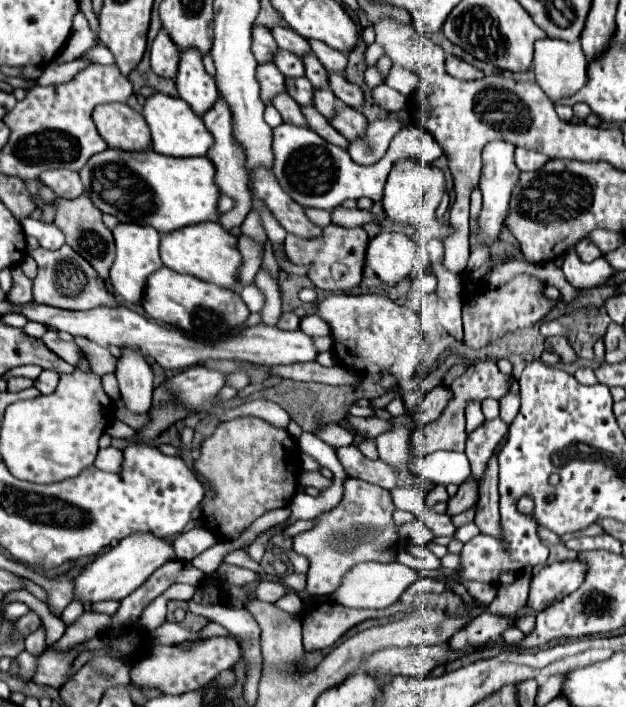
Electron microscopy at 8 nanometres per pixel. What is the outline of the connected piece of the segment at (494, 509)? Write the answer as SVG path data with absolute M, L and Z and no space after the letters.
M496 456L490 458L486 476L482 478L482 484L478 484L478 488L480 488L480 500L476 506L474 524L480 528L482 534L488 534L492 538L502 538L500 512L498 512L498 458Z

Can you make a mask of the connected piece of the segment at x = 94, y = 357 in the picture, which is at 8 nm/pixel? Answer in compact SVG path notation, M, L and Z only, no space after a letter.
M74 338L74 342L88 350L88 358L90 358L90 366L92 366L94 374L98 374L98 376L114 374L118 358L112 356L108 348L102 348L98 344L90 344L90 340L82 340L82 338Z

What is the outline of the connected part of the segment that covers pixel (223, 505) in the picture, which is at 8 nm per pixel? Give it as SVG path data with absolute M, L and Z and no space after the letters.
M240 416L228 422L220 422L214 434L202 440L200 458L194 462L194 468L200 474L204 474L210 486L214 488L214 496L206 490L206 498L202 500L202 522L216 534L226 532L226 524L228 524L228 534L240 532L248 528L264 512L288 506L296 494L296 486L298 486L296 478L302 472L300 452L296 442L290 438L288 430L274 428L272 424L254 416Z

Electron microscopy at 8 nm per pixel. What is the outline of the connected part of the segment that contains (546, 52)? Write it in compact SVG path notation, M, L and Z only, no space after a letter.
M544 38L544 40L536 40L536 44L534 44L536 82L552 102L572 96L574 92L578 92L578 88L582 88L586 84L586 64L588 64L588 60L586 60L578 40L564 42L564 40L556 40L556 38Z

